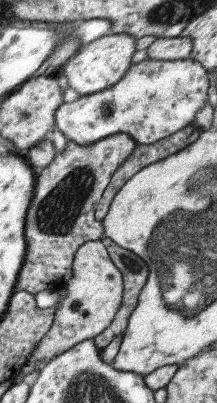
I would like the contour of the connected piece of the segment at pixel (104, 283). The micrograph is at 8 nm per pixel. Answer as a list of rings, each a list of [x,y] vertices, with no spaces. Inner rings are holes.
[[[101,240],[86,241],[76,251],[71,279],[66,283],[67,296],[61,302],[61,308],[54,314],[54,320],[45,337],[39,342],[35,351],[29,356],[27,364],[18,375],[32,378],[37,368],[46,364],[61,352],[86,339],[96,338],[109,327],[122,302],[124,281],[122,273],[117,269]]]

